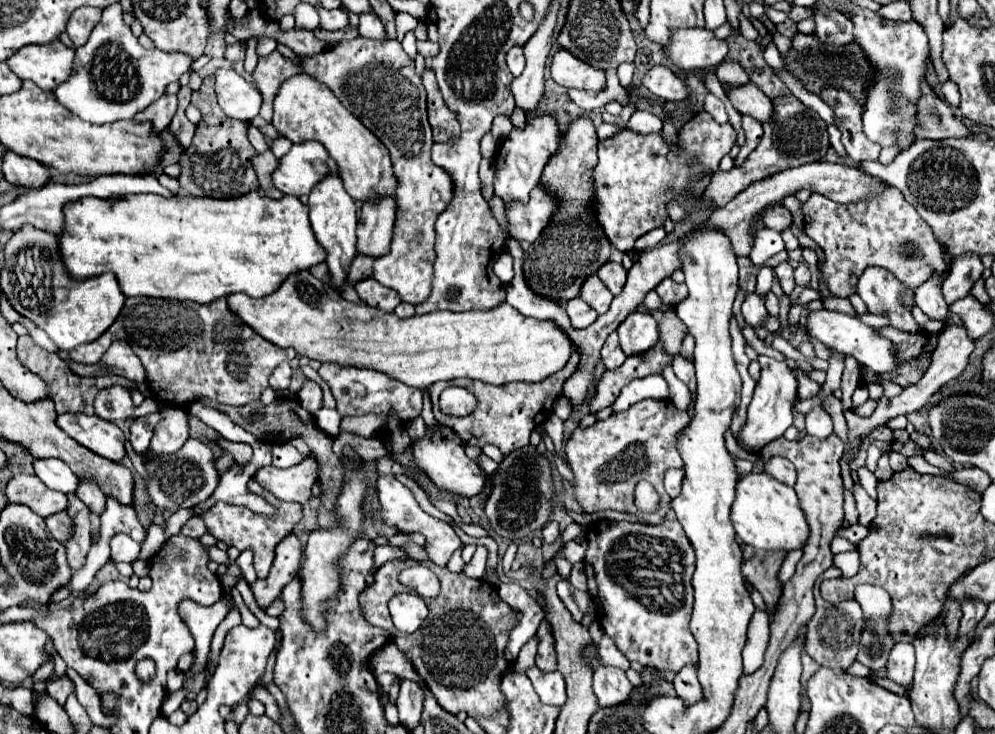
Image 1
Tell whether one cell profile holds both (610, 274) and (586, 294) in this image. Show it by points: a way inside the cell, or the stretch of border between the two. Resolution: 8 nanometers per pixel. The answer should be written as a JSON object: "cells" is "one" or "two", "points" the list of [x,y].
{"cells":"two","points":[[597,274],[597,276],[602,280],[602,283],[604,283],[604,285],[606,285],[606,287],[615,296]]}

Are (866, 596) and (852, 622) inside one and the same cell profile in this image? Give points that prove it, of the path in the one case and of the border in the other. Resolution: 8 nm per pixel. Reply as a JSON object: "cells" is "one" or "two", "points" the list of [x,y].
{"cells":"two","points":[[853,600],[856,600],[860,604],[864,620],[864,630],[862,631],[862,636],[860,637],[856,661]]}

